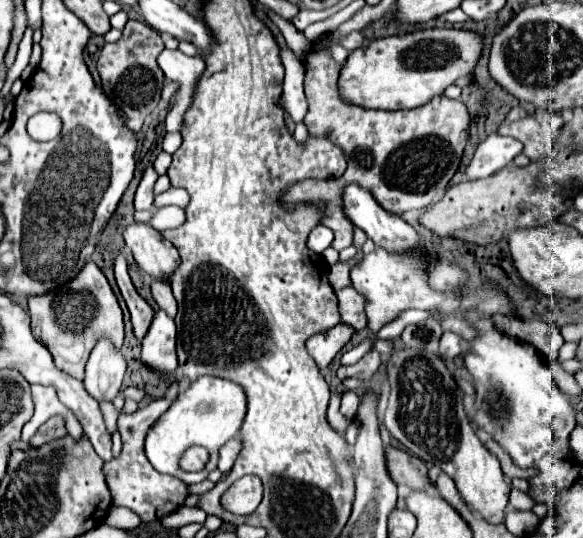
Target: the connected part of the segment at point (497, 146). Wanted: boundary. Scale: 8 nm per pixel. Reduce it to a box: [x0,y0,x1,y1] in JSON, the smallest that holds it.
[465,134,523,180]

